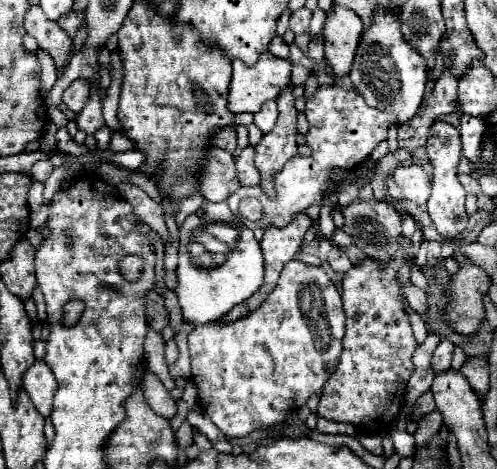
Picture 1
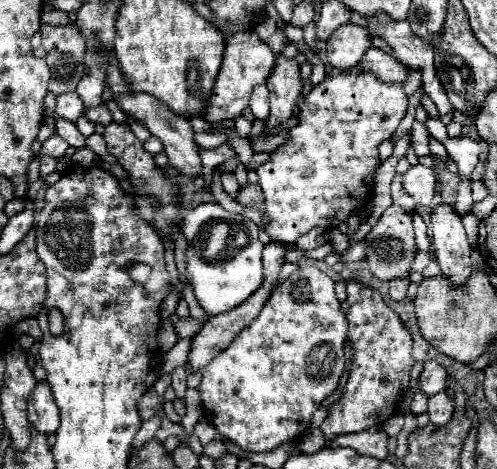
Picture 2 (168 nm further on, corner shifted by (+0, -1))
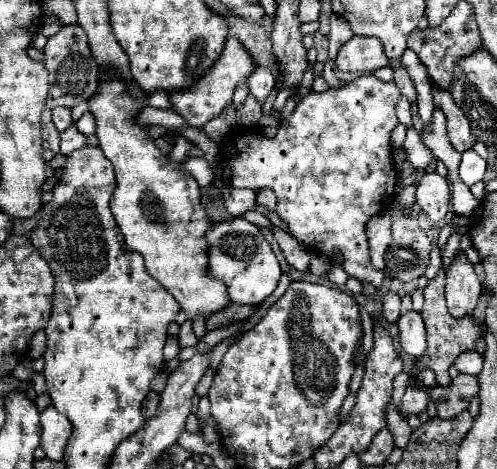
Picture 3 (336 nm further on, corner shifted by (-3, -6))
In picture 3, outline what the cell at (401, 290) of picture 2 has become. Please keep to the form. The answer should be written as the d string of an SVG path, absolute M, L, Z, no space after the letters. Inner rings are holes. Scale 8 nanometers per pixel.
M387 292L383 298L383 316L389 322L395 322L399 318L399 306L401 306L401 296L397 292Z

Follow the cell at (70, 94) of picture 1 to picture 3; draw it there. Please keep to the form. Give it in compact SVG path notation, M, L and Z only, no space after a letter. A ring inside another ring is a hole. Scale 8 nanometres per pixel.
M53 108L53 124L59 132L67 130L69 126L73 126L73 118L71 118L71 108Z

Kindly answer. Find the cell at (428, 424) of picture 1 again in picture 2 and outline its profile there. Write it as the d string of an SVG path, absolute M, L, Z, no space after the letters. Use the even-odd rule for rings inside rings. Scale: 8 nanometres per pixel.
M440 391L438 395L428 399L428 417L436 425L444 425L452 419L454 413L454 401L448 397L446 391Z

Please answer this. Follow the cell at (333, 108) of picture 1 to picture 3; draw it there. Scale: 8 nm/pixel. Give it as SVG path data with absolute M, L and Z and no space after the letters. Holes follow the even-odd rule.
M367 74L367 76L361 76L353 82L347 82L339 88L327 88L325 92L309 92L295 108L295 112L291 114L289 120L281 122L279 128L277 128L277 134L275 138L267 138L263 136L259 130L249 130L249 132L235 132L231 140L235 140L235 144L231 144L233 150L239 152L239 158L231 158L229 160L229 168L233 170L233 176L231 176L231 186L235 188L251 188L251 190L259 190L259 188L271 188L277 196L277 216L287 224L289 228L289 234L295 236L301 244L305 244L307 248L315 250L315 252L323 252L327 254L329 258L335 256L335 254L341 254L343 256L343 268L349 276L355 276L357 280L361 282L369 282L373 284L375 288L381 286L385 274L375 270L369 262L369 246L367 246L367 236L365 236L365 224L369 222L369 218L377 212L383 212L389 208L389 204L393 202L393 194L395 194L395 184L397 184L397 172L395 172L395 166L393 166L393 158L391 158L391 130L397 126L397 114L395 114L395 104L397 100L401 98L401 90L395 86L395 82L381 82L377 80L373 74Z

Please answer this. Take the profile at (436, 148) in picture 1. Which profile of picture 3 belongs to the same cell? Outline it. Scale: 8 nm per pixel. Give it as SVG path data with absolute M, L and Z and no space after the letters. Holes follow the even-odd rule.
M459 250L445 272L445 298L449 312L457 318L471 314L477 306L479 294L481 282L475 274L475 266L467 260L465 252Z

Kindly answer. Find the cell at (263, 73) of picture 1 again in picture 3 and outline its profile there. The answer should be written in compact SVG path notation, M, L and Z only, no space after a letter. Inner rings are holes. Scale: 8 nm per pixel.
M229 38L225 42L225 48L219 56L219 60L211 66L211 72L207 72L193 88L189 90L175 90L171 92L171 102L173 106L177 106L177 112L195 128L203 128L209 120L217 118L227 106L231 106L233 102L233 92L237 88L239 82L245 82L253 68L257 68L257 62L253 60L253 56L249 54L249 50L237 40L237 38Z

